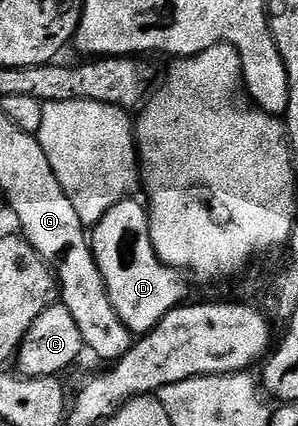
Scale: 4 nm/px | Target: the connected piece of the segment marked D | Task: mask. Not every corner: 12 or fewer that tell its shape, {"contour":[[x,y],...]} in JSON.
{"contour":[[129,197],[91,227],[92,255],[133,336],[185,305],[145,203]]}

